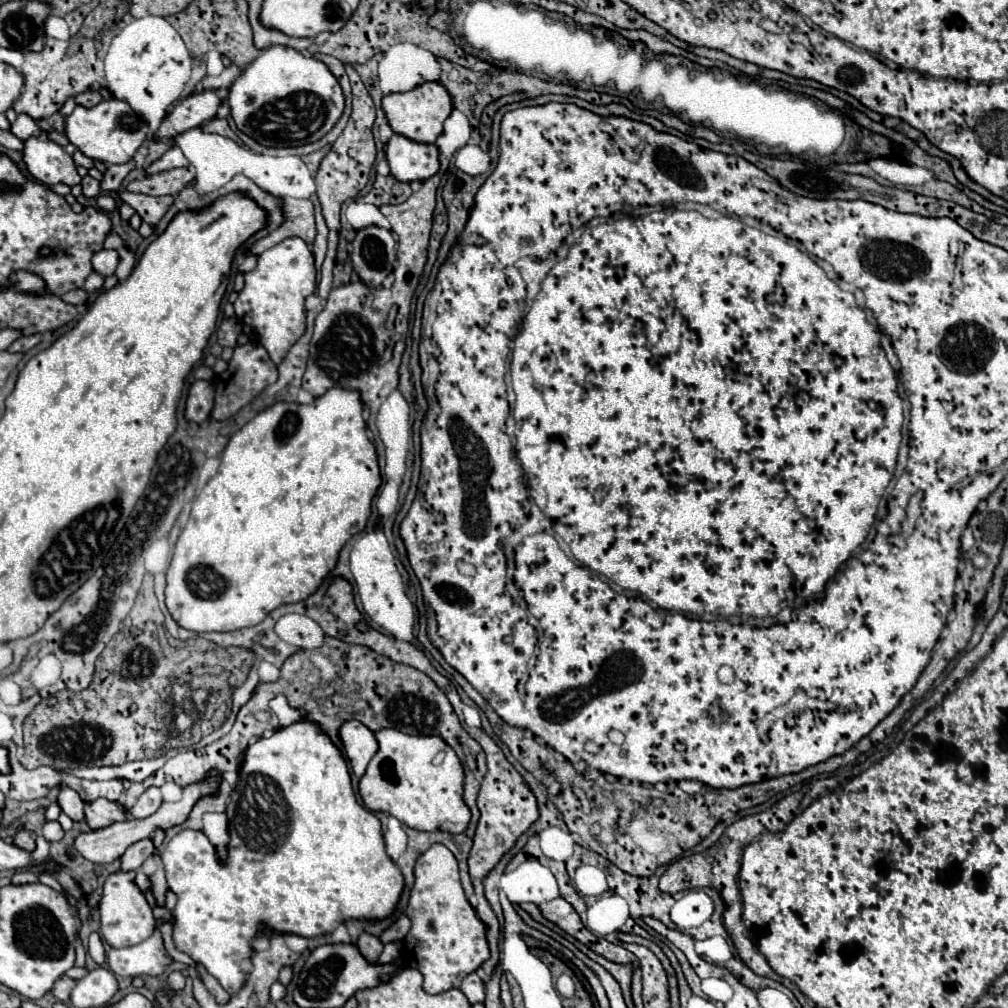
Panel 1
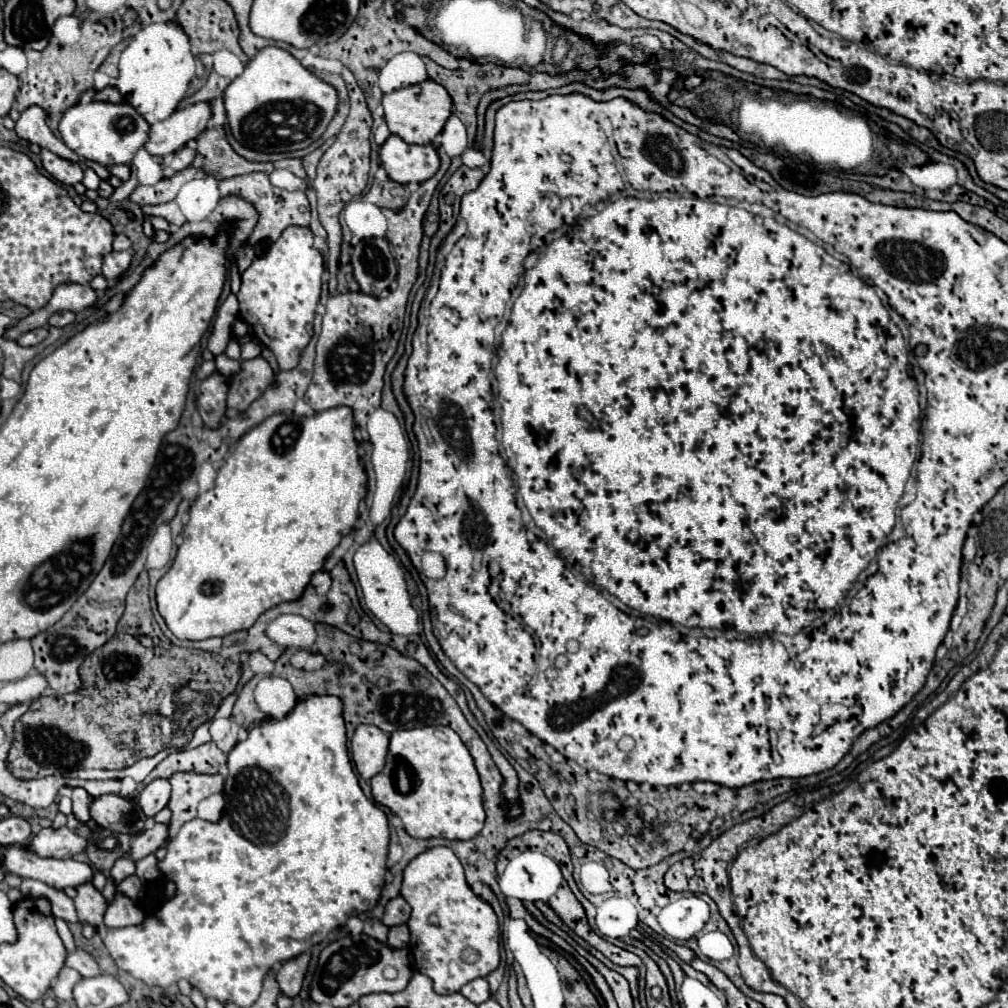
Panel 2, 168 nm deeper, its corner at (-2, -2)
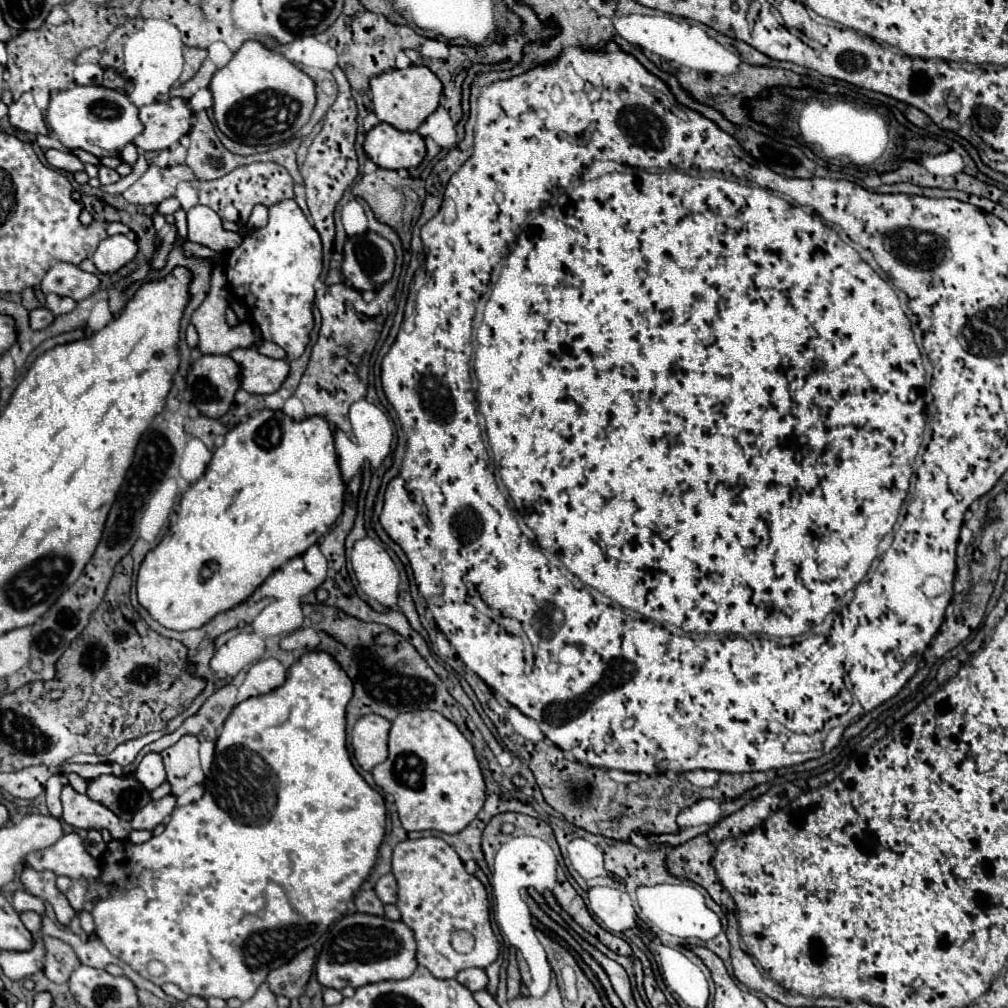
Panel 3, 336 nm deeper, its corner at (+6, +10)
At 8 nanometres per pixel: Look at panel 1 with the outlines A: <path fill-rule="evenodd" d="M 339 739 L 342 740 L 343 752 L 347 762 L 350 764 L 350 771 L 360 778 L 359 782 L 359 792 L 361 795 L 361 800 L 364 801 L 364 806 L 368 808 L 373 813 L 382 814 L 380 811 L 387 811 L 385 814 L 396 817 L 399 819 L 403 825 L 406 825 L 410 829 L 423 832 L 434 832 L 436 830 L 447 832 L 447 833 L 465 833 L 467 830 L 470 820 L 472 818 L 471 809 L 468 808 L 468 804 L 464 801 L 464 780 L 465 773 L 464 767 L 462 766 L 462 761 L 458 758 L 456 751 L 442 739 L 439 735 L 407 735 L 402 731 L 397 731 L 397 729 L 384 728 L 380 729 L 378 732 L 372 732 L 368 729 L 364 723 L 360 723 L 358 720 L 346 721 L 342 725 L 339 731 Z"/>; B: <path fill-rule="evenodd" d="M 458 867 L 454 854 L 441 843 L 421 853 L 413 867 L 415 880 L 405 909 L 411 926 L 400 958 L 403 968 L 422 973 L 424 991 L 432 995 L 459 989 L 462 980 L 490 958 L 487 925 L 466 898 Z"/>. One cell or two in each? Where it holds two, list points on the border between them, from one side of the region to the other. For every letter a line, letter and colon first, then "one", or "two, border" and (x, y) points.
A: two, border (375, 732), (374, 735), (378, 747), (360, 778)
B: one

